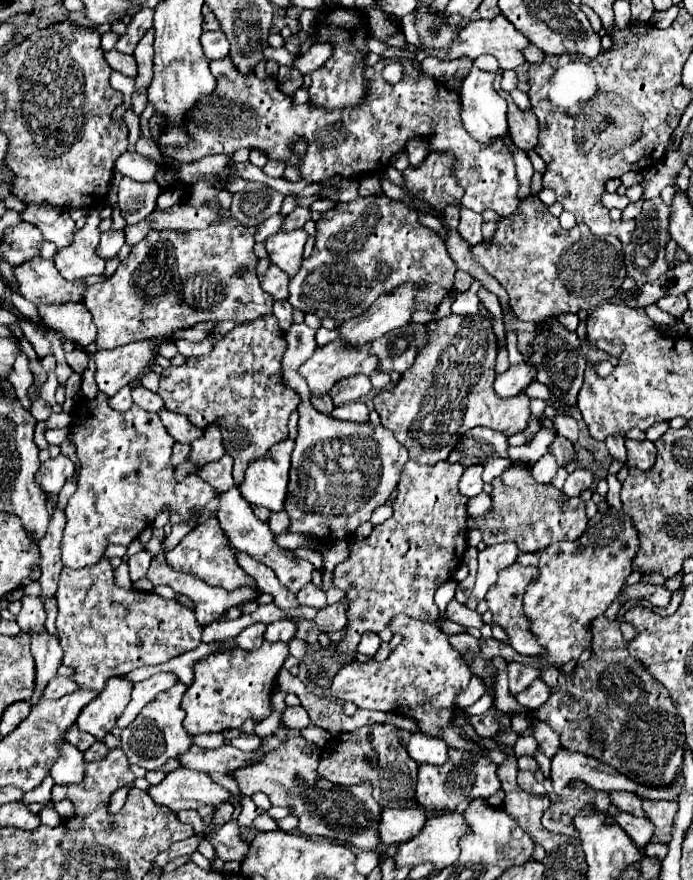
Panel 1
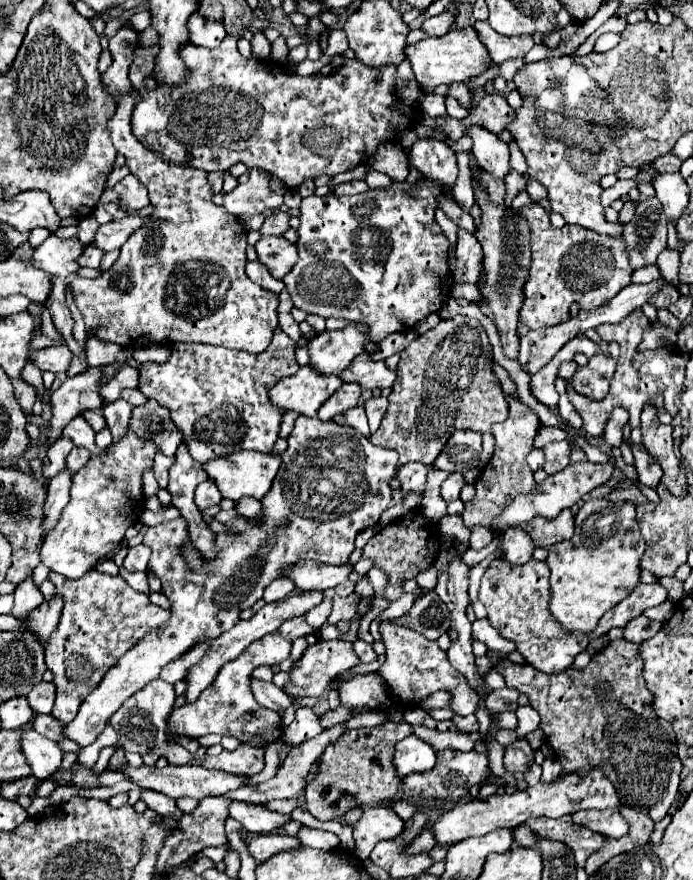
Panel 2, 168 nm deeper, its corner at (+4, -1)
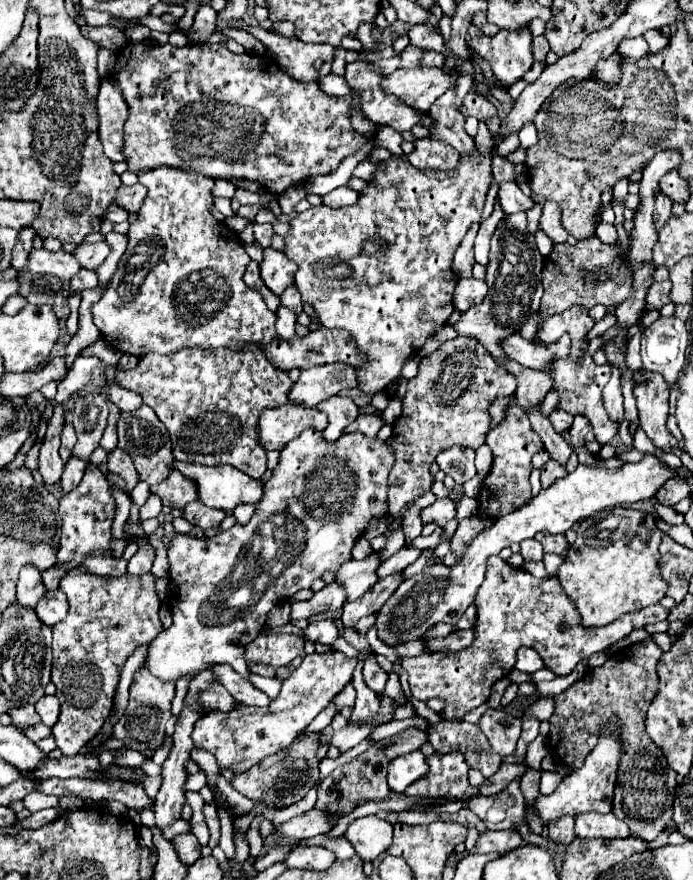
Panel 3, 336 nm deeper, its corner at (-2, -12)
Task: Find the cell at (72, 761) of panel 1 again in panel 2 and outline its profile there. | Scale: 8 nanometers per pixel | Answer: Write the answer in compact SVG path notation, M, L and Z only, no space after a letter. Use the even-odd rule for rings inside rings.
M26 729L20 739L22 739L20 749L24 749L24 759L28 761L32 773L38 779L46 779L62 765L64 753L54 741L40 737L40 733L36 733L34 729Z

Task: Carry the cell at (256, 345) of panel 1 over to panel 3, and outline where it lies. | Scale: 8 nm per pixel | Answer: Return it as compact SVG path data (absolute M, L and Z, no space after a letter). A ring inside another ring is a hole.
M184 348L170 356L142 356L134 370L118 370L114 378L122 388L134 390L142 396L144 404L154 408L156 416L166 424L174 458L202 466L232 464L242 472L262 478L266 472L266 450L258 438L258 418L268 406L282 406L288 402L288 392L294 386L288 372L272 366L264 352L226 352L226 348Z

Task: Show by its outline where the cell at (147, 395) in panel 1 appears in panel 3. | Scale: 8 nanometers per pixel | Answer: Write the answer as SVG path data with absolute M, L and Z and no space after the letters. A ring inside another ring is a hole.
M122 386L118 388L110 388L110 400L124 412L134 412L142 406L142 398L136 392L130 392Z

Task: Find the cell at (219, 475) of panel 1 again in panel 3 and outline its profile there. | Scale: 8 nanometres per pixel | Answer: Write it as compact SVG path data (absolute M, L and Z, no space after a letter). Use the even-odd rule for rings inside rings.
M198 500L196 502L190 502L184 510L184 518L188 522L192 522L194 526L200 526L202 530L208 530L208 528L218 528L220 522L226 518L226 512L218 510L218 508L210 508L206 504L200 504Z

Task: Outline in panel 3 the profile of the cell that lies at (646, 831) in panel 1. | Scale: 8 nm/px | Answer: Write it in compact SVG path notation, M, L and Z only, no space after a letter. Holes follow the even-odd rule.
M584 812L576 816L576 836L580 838L626 838L630 830L614 814Z

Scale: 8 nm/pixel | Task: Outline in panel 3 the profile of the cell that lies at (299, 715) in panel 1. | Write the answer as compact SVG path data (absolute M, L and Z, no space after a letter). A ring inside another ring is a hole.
M214 666L214 672L218 672L218 678L220 678L220 684L224 684L224 688L242 704L248 704L248 706L268 706L272 700L262 692L258 690L254 684L250 684L248 680L244 680L242 676L238 676L230 666Z

